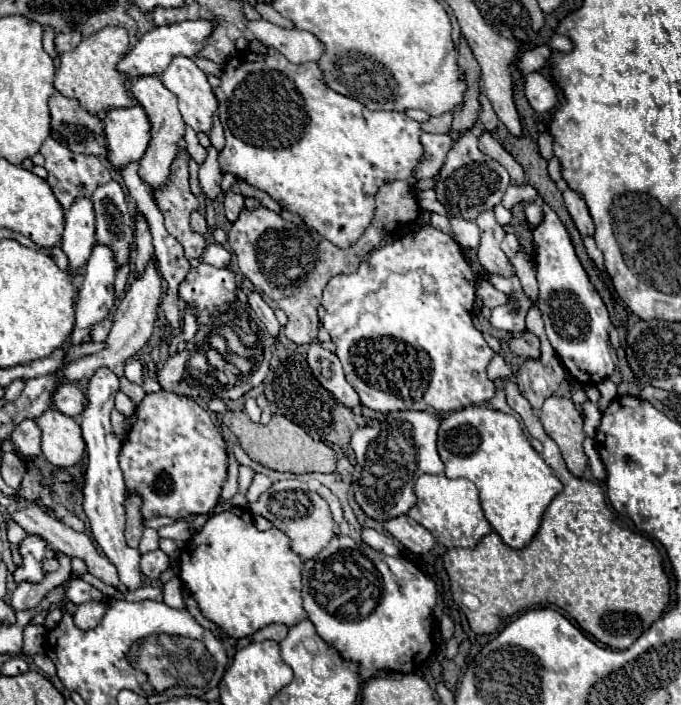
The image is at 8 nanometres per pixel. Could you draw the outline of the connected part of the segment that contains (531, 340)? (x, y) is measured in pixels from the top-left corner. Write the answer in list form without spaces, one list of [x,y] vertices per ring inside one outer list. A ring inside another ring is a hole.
[[[523,331],[523,341],[513,341],[511,351],[525,359],[537,359],[541,355],[541,341],[535,333]]]

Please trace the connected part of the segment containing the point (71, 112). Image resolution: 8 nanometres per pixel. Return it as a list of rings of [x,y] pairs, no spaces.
[[[55,93],[49,99],[51,109],[51,137],[67,145],[73,153],[95,155],[105,159],[109,155],[103,121],[81,107],[77,99]]]

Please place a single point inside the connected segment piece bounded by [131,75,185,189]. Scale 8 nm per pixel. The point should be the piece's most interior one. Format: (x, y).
(167, 126)

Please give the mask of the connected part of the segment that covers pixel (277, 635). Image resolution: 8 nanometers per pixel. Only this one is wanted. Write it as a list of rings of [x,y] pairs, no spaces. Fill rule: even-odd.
[[[267,625],[263,629],[259,629],[257,633],[253,633],[249,639],[251,641],[267,641],[267,639],[273,639],[273,641],[283,641],[285,635],[287,635],[287,627],[285,625]]]

